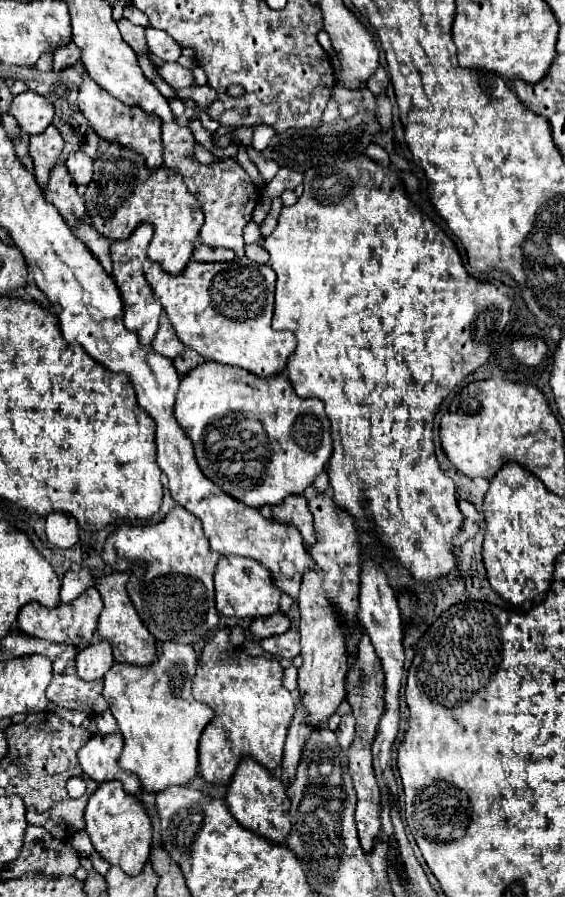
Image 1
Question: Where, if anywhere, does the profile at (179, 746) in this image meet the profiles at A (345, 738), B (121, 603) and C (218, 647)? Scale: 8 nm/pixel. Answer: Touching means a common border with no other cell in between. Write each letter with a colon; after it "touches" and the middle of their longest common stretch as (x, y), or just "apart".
A: apart
B: touches (141, 665)
C: touches (207, 724)

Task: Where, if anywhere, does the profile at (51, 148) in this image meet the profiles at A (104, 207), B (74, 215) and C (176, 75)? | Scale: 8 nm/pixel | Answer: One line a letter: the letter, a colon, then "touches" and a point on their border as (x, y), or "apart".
A: apart
B: touches (49, 174)
C: apart

